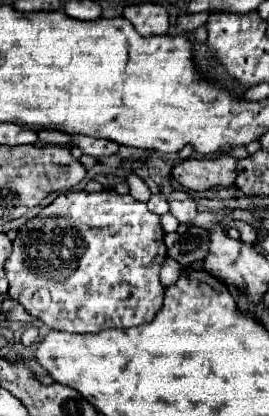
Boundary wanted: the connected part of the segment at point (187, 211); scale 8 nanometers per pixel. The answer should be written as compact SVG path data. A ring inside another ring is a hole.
M186 198L186 200L172 200L170 202L170 212L182 222L190 222L198 212L196 212L196 202L192 198Z

